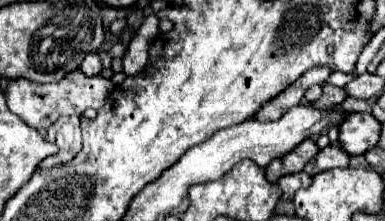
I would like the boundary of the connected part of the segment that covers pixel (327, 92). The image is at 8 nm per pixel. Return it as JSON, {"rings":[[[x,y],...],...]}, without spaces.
{"rings":[[[322,86],[322,96],[316,102],[312,102],[312,106],[318,110],[330,110],[330,108],[338,108],[344,100],[346,100],[346,94],[342,92],[342,88]]]}

